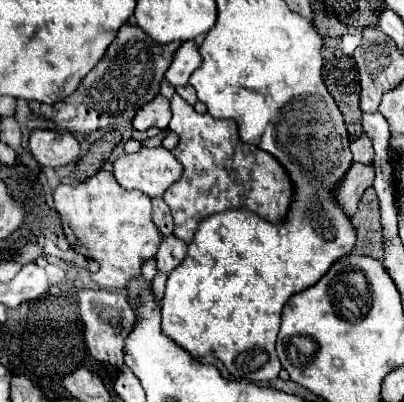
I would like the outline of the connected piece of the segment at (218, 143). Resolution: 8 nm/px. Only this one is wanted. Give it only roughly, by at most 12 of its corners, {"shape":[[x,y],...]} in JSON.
{"shape":[[170,98],[182,178],[164,194],[174,234],[248,208],[282,224],[286,168],[234,120]]}

